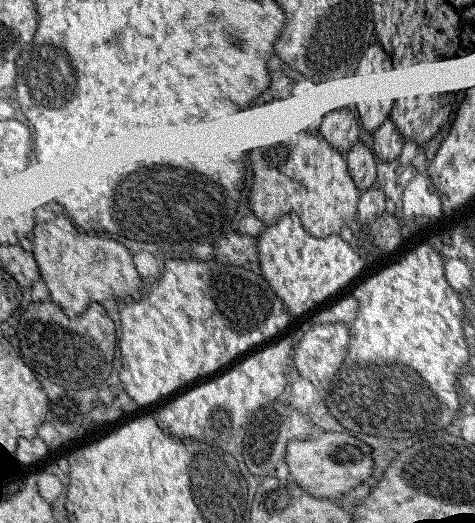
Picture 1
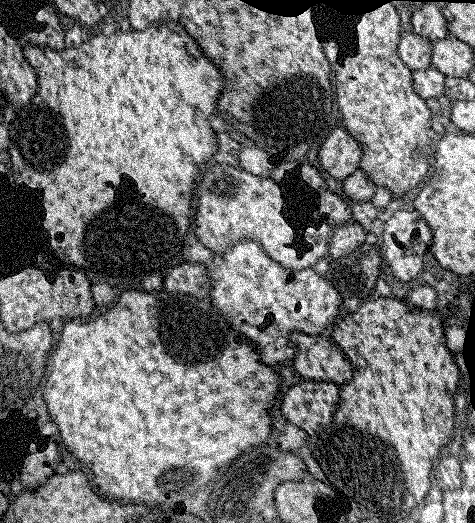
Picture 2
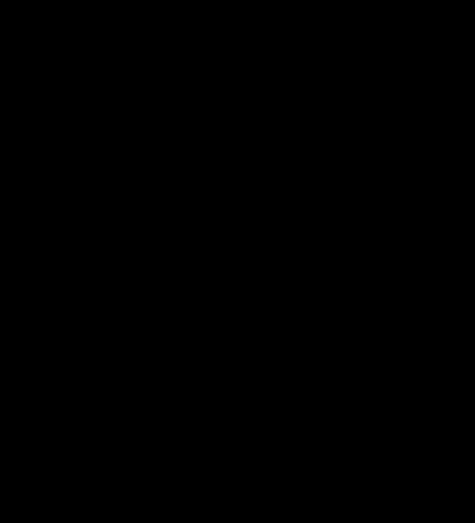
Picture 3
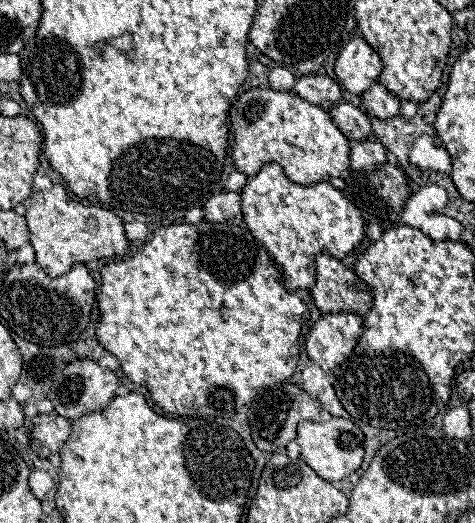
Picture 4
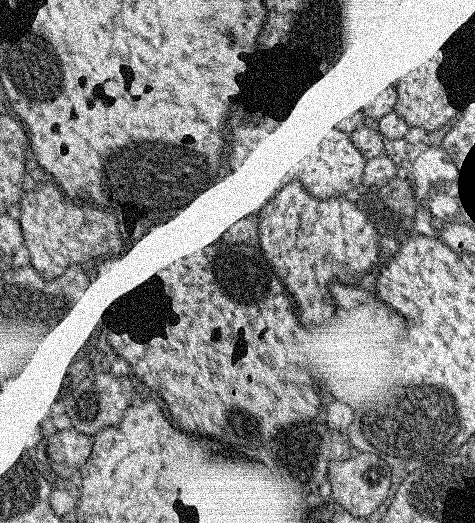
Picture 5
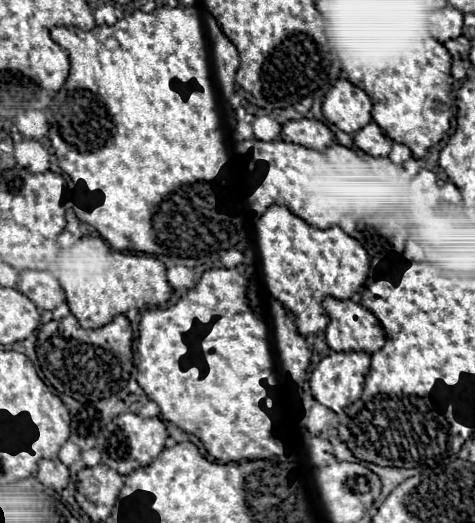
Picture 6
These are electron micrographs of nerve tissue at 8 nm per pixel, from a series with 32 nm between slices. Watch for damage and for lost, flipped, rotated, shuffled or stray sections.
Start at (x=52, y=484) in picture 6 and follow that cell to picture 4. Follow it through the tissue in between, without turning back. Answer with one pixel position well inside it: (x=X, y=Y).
(x=7, y=415)

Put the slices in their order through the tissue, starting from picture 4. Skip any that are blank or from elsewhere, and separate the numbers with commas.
4, 1, 5, 2, 6

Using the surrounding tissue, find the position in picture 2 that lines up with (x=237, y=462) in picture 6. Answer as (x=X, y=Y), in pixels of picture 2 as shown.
(x=121, y=504)

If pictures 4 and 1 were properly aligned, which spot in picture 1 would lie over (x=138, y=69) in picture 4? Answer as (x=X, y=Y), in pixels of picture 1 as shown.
(x=129, y=70)

